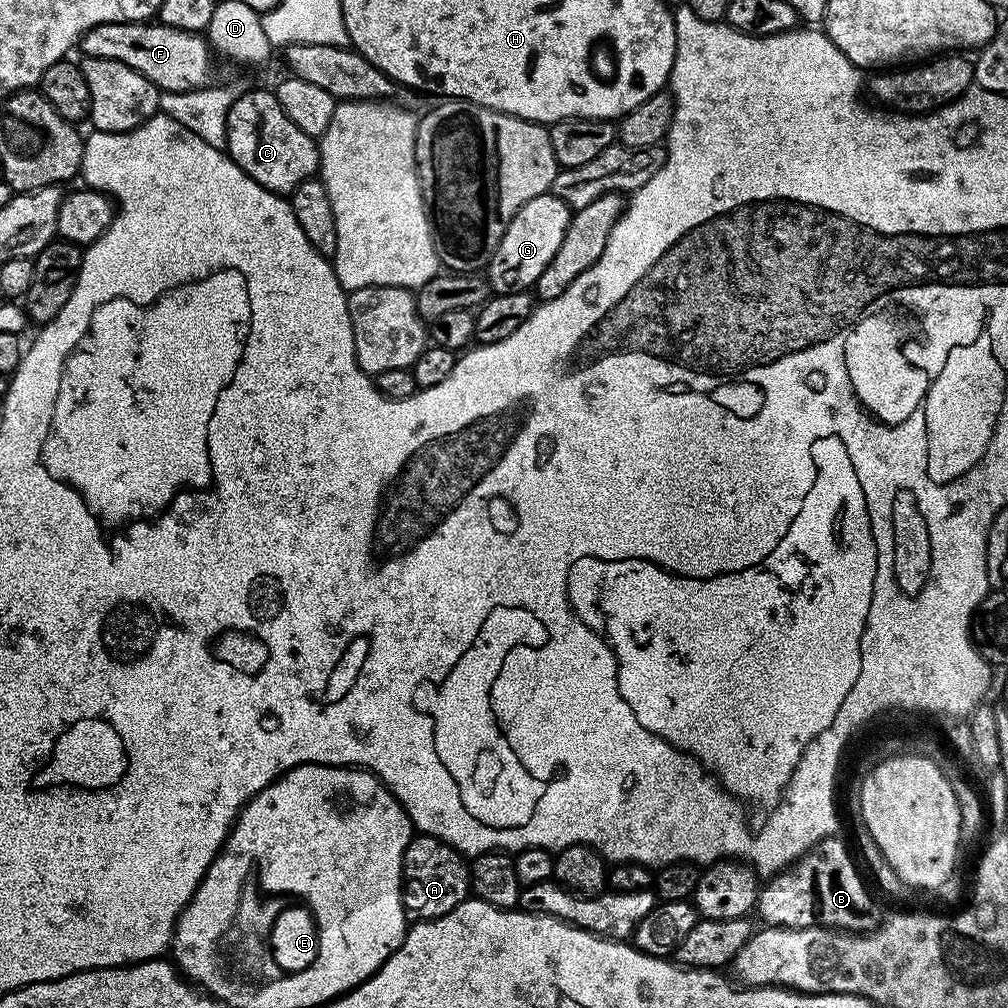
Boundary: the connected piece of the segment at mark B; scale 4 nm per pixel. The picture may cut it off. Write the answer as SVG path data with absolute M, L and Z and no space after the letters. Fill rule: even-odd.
M829 838L818 842L789 868L783 868L775 876L765 879L754 912L764 919L763 923L769 928L818 928L823 925L826 928L859 932L875 929L878 924L876 904L872 901L872 896L868 893L868 888L864 885L864 880L860 877L847 846L840 841L840 838Z

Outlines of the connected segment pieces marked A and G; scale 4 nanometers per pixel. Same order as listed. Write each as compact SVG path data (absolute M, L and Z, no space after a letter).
M413 835L404 851L402 877L402 895L407 919L419 922L442 918L461 902L469 899L472 883L468 877L468 866L469 861L461 856L458 850L454 850L454 846L433 836Z
M551 191L543 192L538 198L530 198L530 202L526 202L526 206L522 206L522 210L518 210L518 214L514 214L498 250L494 250L492 261L488 263L486 279L489 289L493 293L501 292L502 294L531 289L535 285L536 279L542 274L542 270L546 270L546 266L550 266L550 258L554 258L554 254L558 254L558 246L562 246L562 242L566 238L566 230L572 221L572 214L573 209L569 208L566 202L562 202L562 198L553 196Z

